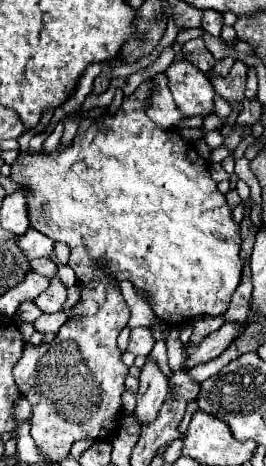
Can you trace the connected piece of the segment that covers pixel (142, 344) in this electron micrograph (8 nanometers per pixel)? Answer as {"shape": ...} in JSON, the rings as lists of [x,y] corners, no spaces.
{"shape":[[[132,328],[128,352],[132,352],[134,356],[148,356],[150,350],[154,348],[154,344],[156,344],[156,340],[148,328]]]}

